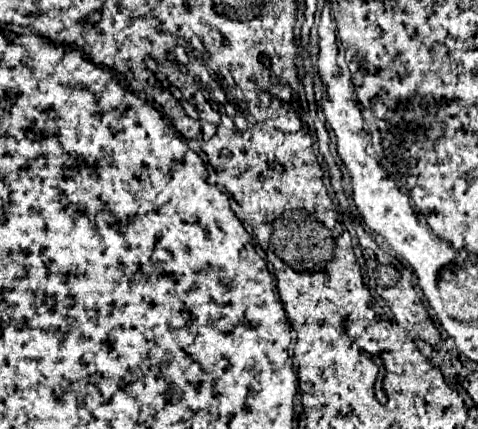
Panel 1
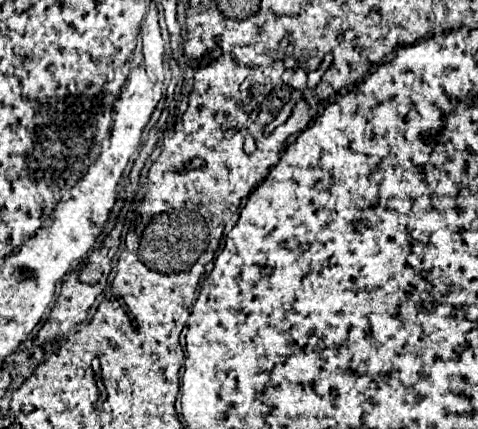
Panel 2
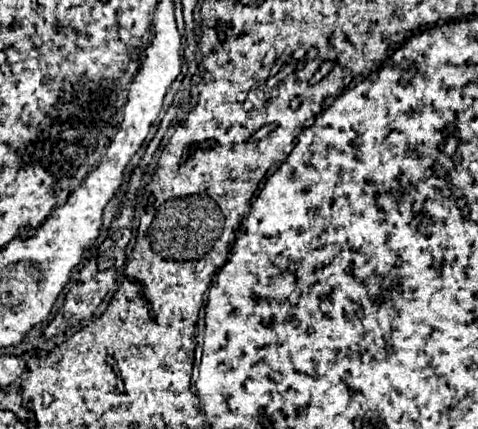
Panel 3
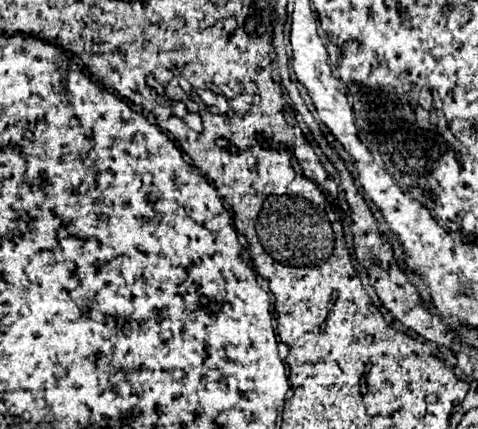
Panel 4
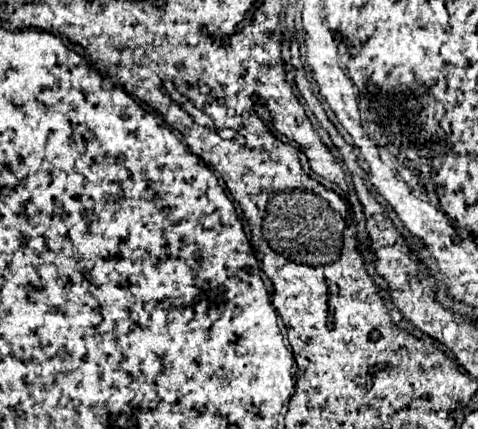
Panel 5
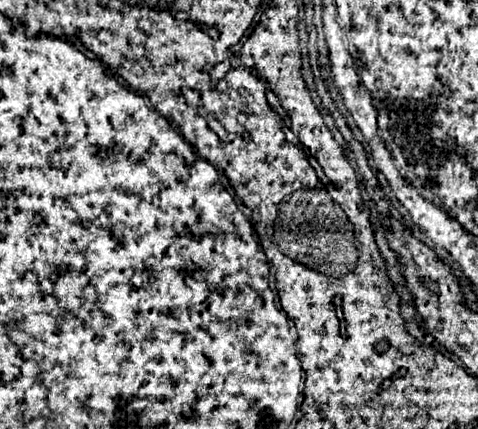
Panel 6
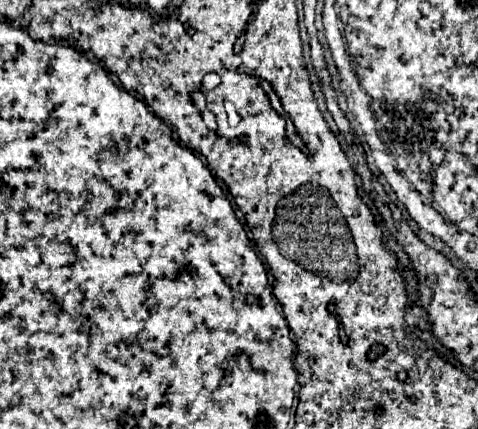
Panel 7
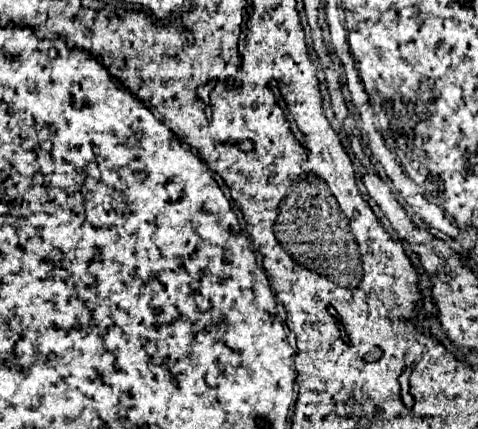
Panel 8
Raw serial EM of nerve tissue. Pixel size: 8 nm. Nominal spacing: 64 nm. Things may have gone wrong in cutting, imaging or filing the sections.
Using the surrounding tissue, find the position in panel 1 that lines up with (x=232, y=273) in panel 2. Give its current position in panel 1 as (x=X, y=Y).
(x=245, y=273)

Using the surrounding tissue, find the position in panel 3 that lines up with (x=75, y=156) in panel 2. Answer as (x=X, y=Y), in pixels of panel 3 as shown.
(x=89, y=145)

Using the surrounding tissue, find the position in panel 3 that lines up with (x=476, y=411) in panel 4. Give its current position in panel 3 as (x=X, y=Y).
(x=8, y=412)

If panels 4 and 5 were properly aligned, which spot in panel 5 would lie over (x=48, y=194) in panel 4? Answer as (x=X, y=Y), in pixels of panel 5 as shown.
(x=54, y=188)

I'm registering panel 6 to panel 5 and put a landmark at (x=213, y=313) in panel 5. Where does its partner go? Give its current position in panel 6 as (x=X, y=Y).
(x=223, y=319)

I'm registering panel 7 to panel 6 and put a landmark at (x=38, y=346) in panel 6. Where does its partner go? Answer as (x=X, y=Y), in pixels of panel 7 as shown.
(x=35, y=349)

